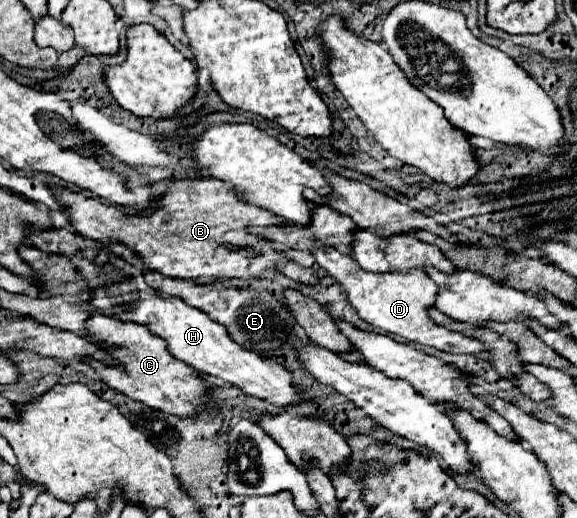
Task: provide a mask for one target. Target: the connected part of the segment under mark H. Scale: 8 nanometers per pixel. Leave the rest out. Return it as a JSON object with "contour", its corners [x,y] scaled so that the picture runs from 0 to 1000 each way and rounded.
{"contour":[[[244,531],[220,539],[213,546],[199,546],[189,554],[161,558],[158,566],[158,593],[172,597],[182,608],[206,612],[213,620],[231,620],[241,627],[255,627],[265,647],[279,651],[289,658],[293,681],[338,708],[348,720],[383,728],[390,739],[414,747],[425,763],[459,770],[480,786],[497,786],[497,782],[518,782],[536,774],[532,759],[522,759],[504,732],[504,716],[497,716],[487,701],[452,689],[438,678],[425,678],[404,654],[397,654],[397,643],[390,631],[362,616],[352,600],[324,589],[317,577],[286,569],[279,562],[262,558]]]}

